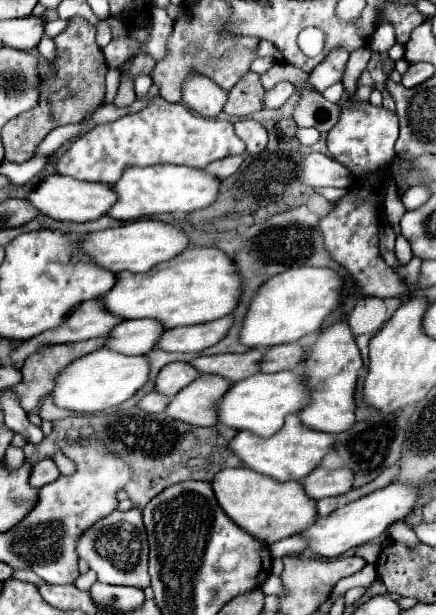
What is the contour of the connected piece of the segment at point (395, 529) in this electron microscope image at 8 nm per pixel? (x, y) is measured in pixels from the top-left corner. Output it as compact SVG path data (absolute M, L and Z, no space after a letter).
M403 523L403 525L391 525L391 529L389 529L389 537L391 537L393 541L405 543L405 545L409 545L409 547L415 547L415 545L419 543L415 531L413 531L411 527L407 527L405 523Z

